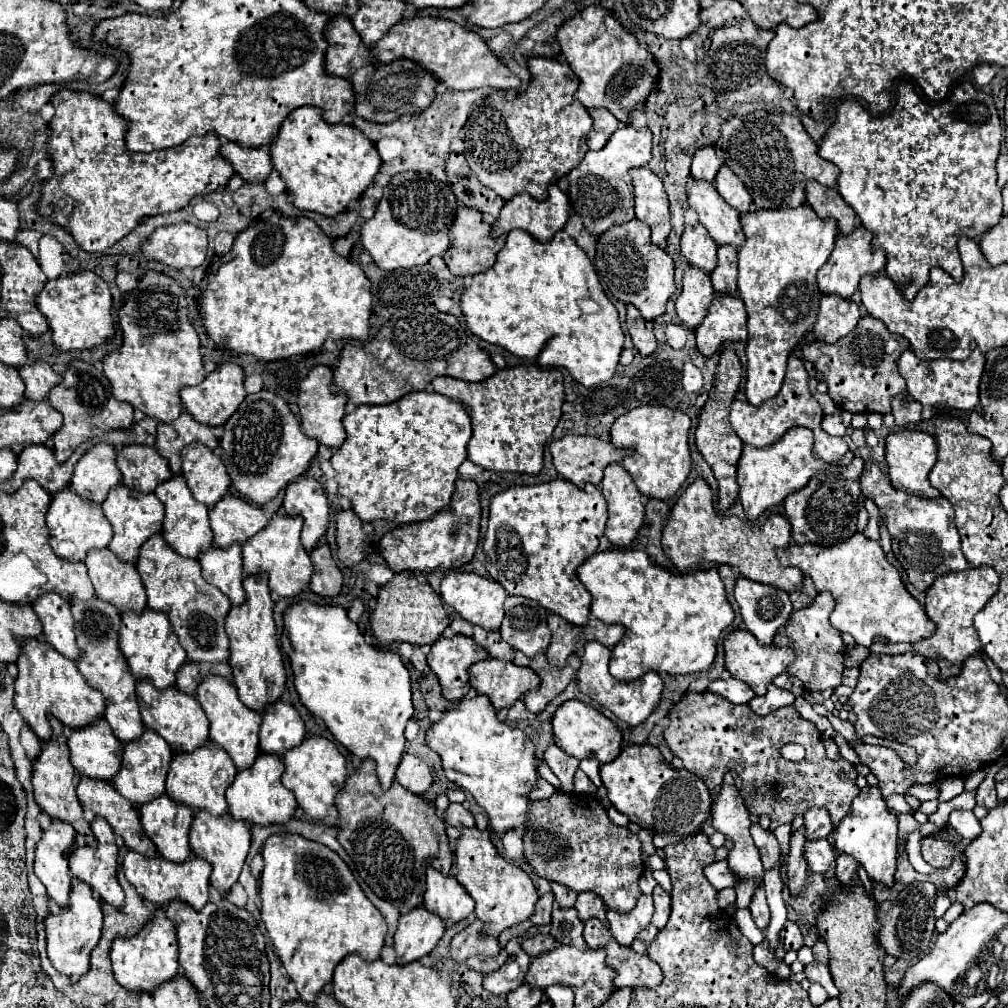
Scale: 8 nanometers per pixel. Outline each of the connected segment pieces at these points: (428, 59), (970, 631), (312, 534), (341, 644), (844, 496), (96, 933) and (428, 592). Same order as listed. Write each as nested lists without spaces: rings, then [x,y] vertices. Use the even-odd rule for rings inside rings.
[[[437,17],[403,19],[385,33],[385,37],[373,47],[373,53],[381,63],[391,63],[401,57],[413,59],[421,63],[427,71],[431,71],[449,89],[457,91],[479,89],[485,85],[495,89],[517,89],[521,85],[521,79],[489,49],[485,39],[481,39],[475,31],[461,27],[449,19]]]
[[[979,567],[979,569],[965,569],[959,573],[947,573],[943,577],[937,577],[935,583],[927,591],[925,599],[925,611],[931,621],[937,623],[937,631],[933,637],[915,643],[915,653],[923,655],[945,655],[941,663],[941,679],[947,681],[953,675],[961,673],[963,661],[979,651],[979,635],[973,627],[973,617],[987,605],[987,601],[995,595],[999,589],[999,573],[991,567]]]
[[[301,477],[287,485],[283,509],[291,515],[303,515],[305,525],[301,541],[307,551],[317,547],[329,525],[329,503],[323,485],[313,477]]]
[[[311,601],[289,605],[281,647],[289,655],[295,689],[303,705],[321,717],[335,739],[351,753],[361,759],[375,759],[377,777],[383,789],[389,789],[405,751],[403,731],[413,717],[411,673],[401,657],[367,645],[363,633],[341,605],[317,605]]]
[[[857,455],[853,463],[839,471],[831,469],[831,473],[819,473],[797,493],[791,493],[783,501],[785,515],[791,523],[793,541],[797,545],[819,545],[819,547],[833,547],[837,543],[847,541],[857,533],[857,503],[859,503],[859,477],[863,471],[863,459]]]
[[[73,879],[71,897],[67,909],[59,909],[59,913],[49,913],[45,917],[47,931],[47,953],[53,967],[63,975],[83,975],[89,971],[89,953],[99,943],[103,925],[103,913],[99,901],[93,897],[93,891],[87,883]]]
[[[411,571],[395,573],[395,577],[381,587],[377,595],[377,607],[371,611],[371,629],[383,647],[393,641],[433,645],[449,627],[449,623],[449,613],[443,609],[441,597],[425,579],[417,579],[417,573]]]

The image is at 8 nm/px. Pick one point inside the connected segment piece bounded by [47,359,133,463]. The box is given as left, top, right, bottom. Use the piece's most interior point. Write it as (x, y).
(84, 397)

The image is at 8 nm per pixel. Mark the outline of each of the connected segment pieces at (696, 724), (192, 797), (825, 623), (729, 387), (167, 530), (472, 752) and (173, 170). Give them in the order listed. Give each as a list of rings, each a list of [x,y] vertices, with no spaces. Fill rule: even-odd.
[[[689,693],[669,711],[669,727],[663,737],[679,757],[687,771],[701,777],[713,791],[723,783],[723,775],[731,769],[743,779],[741,795],[745,805],[755,815],[767,815],[771,829],[793,823],[795,815],[803,815],[811,807],[823,807],[829,811],[833,827],[843,821],[851,809],[853,797],[859,795],[855,785],[857,771],[843,757],[827,759],[819,729],[797,715],[795,707],[777,709],[771,715],[759,717],[749,705],[733,705],[731,701],[705,693]],[[787,743],[801,743],[805,747],[803,761],[787,761],[781,757],[781,747]],[[839,771],[847,771],[847,779],[839,779]]]
[[[211,741],[203,743],[191,753],[175,751],[169,773],[167,773],[167,795],[179,803],[189,805],[193,811],[197,809],[207,809],[211,815],[221,815],[227,811],[227,801],[225,801],[225,789],[231,785],[237,769],[231,757],[223,753],[223,749],[215,749]]]
[[[823,591],[815,597],[815,601],[799,611],[793,611],[787,625],[781,627],[775,635],[775,645],[777,647],[789,647],[795,651],[797,659],[793,665],[787,667],[789,675],[795,675],[801,679],[805,691],[825,691],[825,689],[835,689],[841,685],[841,677],[845,671],[845,641],[841,633],[831,625],[831,609],[835,607],[835,601],[831,593]]]
[[[727,347],[721,353],[719,365],[717,365],[717,373],[715,373],[715,383],[713,389],[709,391],[709,401],[705,403],[703,411],[701,411],[701,421],[699,427],[695,431],[695,443],[699,453],[703,455],[703,459],[709,463],[717,483],[719,483],[719,509],[725,513],[727,509],[731,509],[737,499],[739,499],[739,487],[737,487],[737,463],[741,459],[741,451],[743,451],[743,443],[737,437],[737,433],[733,431],[731,423],[729,423],[729,409],[731,409],[731,401],[735,399],[737,391],[739,391],[739,383],[741,383],[741,363],[735,355],[735,351],[731,347]]]
[[[173,475],[171,479],[163,481],[155,487],[155,495],[165,505],[165,519],[163,519],[163,537],[165,541],[183,557],[197,557],[201,549],[209,547],[213,543],[213,533],[209,527],[209,509],[205,505],[199,505],[195,497],[191,497],[191,491],[187,489],[187,481],[183,481],[183,475]]]
[[[477,695],[473,699],[465,697],[461,703],[453,709],[445,711],[445,717],[439,723],[433,723],[433,727],[427,733],[427,745],[439,753],[443,761],[443,771],[449,781],[457,783],[465,791],[469,791],[475,801],[487,811],[487,817],[491,821],[491,827],[497,837],[503,837],[509,829],[523,827],[527,821],[527,813],[531,807],[529,793],[535,789],[539,773],[537,773],[537,759],[535,759],[535,745],[527,735],[517,729],[509,727],[507,723],[497,719],[495,707],[485,695]]]
[[[59,89],[51,103],[55,107],[55,115],[51,119],[51,135],[47,141],[51,161],[55,165],[55,175],[45,181],[43,199],[37,209],[45,219],[67,229],[77,245],[85,251],[103,251],[123,239],[129,231],[137,227],[143,217],[171,213],[183,209],[193,197],[213,193],[227,185],[227,181],[235,175],[231,165],[219,157],[221,139],[217,133],[207,133],[203,137],[191,137],[183,145],[153,151],[153,153],[131,153],[125,147],[127,121],[115,111],[113,103],[105,101],[99,95],[91,95],[87,91]]]

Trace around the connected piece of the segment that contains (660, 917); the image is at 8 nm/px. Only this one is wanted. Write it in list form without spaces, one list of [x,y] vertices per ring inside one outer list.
[[[659,885],[655,887],[653,891],[653,899],[655,899],[655,913],[653,913],[653,925],[657,929],[663,929],[667,925],[667,919],[669,919],[669,913],[671,913],[671,897],[667,891],[659,889]]]

